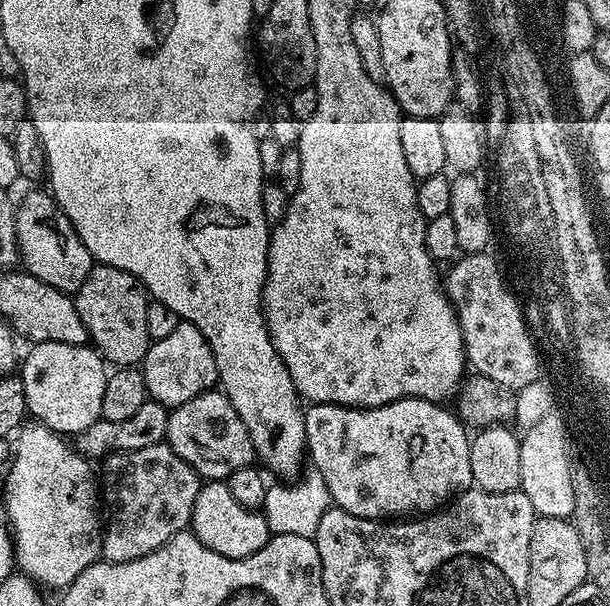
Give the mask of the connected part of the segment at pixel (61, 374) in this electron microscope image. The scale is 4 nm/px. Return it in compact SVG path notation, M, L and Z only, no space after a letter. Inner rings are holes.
M36 342L20 362L20 381L29 417L35 423L48 427L63 436L77 436L102 417L100 400L104 400L104 384L108 373L107 363L101 354L89 345L56 344L55 342Z

